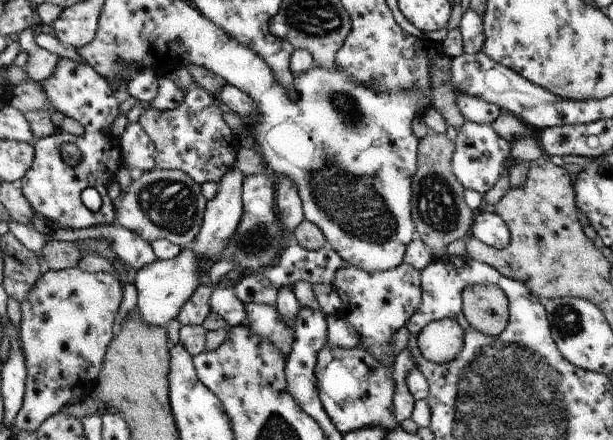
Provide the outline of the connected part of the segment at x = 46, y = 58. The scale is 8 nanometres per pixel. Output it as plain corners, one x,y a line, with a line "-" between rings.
31,27
22,30
16,39
19,42
21,50
28,55
24,71
32,81
41,81
48,78
56,68
59,56
50,53
37,45
32,34

